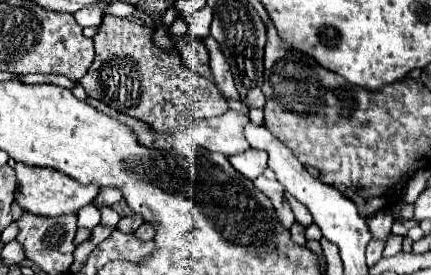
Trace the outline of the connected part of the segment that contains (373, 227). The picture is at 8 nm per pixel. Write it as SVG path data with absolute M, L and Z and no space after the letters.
M378 211L374 217L370 217L368 221L368 227L370 227L370 233L374 239L386 239L392 231L392 217L388 211Z

